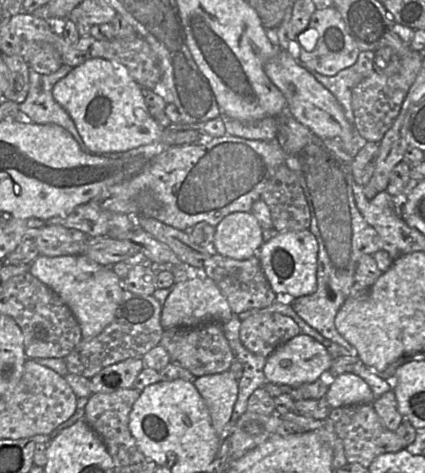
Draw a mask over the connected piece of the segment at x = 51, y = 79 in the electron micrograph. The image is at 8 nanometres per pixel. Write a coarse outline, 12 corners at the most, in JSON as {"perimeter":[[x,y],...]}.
{"perimeter":[[29,68],[29,90],[19,113],[37,124],[65,128],[91,153],[68,112],[52,95],[72,69],[42,75]]}

